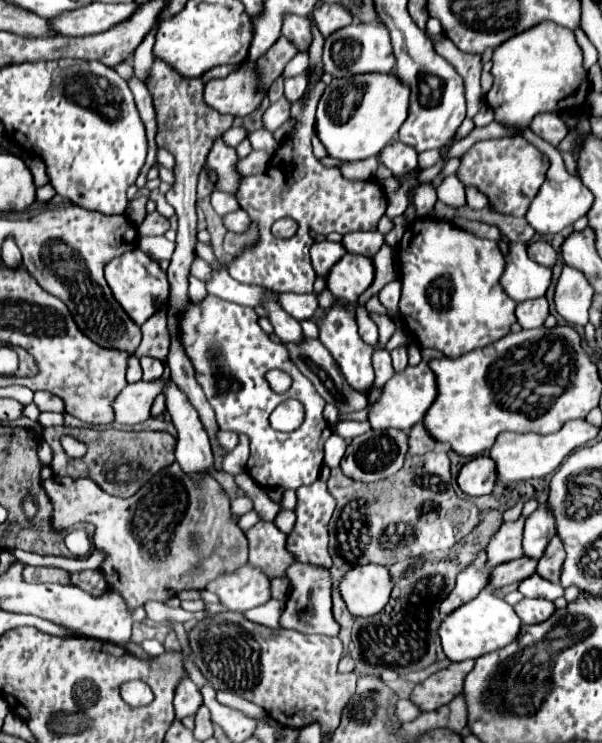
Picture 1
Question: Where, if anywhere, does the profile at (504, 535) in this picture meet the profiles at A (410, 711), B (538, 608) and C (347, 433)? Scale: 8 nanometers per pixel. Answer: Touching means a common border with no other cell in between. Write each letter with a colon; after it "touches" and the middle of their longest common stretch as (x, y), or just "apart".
A: apart
B: apart
C: apart

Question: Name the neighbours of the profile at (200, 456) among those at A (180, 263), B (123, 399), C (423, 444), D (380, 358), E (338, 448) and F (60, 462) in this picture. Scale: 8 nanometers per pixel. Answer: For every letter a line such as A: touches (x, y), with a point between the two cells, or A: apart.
A: touches (197, 415)
B: touches (162, 386)
C: apart
D: apart
E: apart
F: touches (174, 449)

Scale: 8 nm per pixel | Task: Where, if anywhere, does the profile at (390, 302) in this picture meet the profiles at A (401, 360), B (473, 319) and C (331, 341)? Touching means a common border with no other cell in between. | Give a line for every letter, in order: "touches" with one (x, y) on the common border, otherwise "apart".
A: apart
B: touches (400, 297)
C: apart

